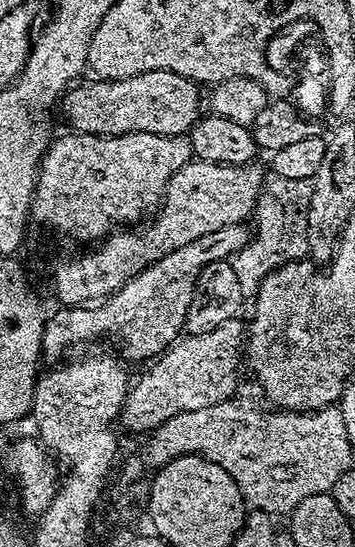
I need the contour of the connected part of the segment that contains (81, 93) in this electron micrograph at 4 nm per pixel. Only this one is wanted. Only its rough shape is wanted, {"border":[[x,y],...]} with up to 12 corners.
{"border":[[153,70],[74,84],[80,134],[186,134],[199,83]]}

